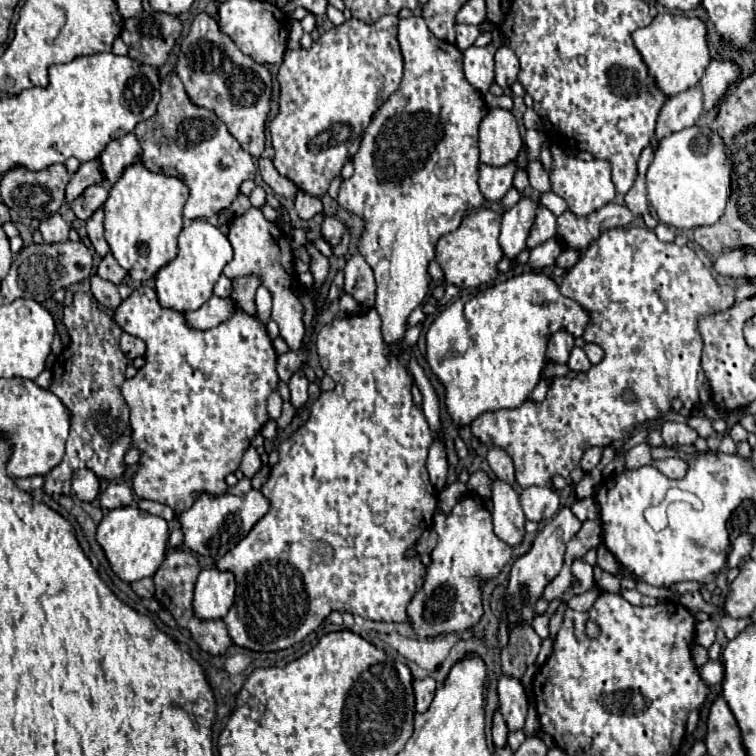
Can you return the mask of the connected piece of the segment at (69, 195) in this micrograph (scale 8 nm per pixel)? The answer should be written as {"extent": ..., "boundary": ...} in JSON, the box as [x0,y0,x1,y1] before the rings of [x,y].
{"extent":[66,159,106,203],"boundary":[[[100,159],[82,163],[80,169],[76,171],[76,175],[70,179],[70,183],[68,183],[68,187],[66,187],[66,201],[72,203],[76,197],[80,197],[80,195],[84,193],[86,187],[96,185],[96,183],[106,183]]]}

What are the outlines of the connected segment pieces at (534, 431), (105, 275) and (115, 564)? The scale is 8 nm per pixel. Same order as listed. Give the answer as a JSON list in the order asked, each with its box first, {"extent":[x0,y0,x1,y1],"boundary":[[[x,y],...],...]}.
[{"extent":[470,227,734,487],"boundary":[[[614,227],[604,231],[588,245],[580,261],[564,273],[560,285],[564,297],[592,311],[592,325],[582,337],[584,341],[600,345],[604,349],[604,359],[592,365],[590,371],[578,373],[574,379],[554,379],[542,403],[526,401],[518,409],[500,409],[480,415],[470,425],[474,437],[488,447],[498,445],[512,455],[520,487],[552,487],[550,477],[568,477],[570,471],[578,467],[580,455],[588,447],[608,447],[612,441],[624,439],[636,425],[668,411],[672,399],[680,399],[686,411],[692,411],[700,405],[698,391],[706,379],[700,365],[702,335],[698,331],[698,319],[732,307],[734,291],[734,287],[720,287],[688,245],[678,247],[676,243],[662,243],[648,227]]]},{"extent":[98,253,126,285],"boundary":[[[108,253],[106,257],[102,257],[102,261],[98,265],[98,275],[102,279],[112,281],[114,285],[120,285],[124,281],[124,277],[126,277],[126,271],[116,263],[116,259],[112,257],[112,253]]]},{"extent":[96,507,168,583],"boundary":[[[120,507],[108,511],[96,531],[96,541],[104,549],[104,555],[112,571],[126,583],[134,583],[144,577],[152,577],[166,555],[168,523],[156,515],[140,511],[136,507]]]}]

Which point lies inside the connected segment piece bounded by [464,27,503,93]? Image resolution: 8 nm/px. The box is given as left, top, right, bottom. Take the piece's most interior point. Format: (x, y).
(478, 61)

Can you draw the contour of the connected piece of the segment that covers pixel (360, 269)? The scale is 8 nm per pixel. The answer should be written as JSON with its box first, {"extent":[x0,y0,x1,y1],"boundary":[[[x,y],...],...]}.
{"extent":[344,255,376,307],"boundary":[[[352,255],[346,261],[344,267],[346,275],[346,285],[344,291],[352,295],[360,305],[364,307],[374,307],[374,295],[376,295],[376,283],[374,283],[374,273],[372,267],[366,263],[362,255]]]}

